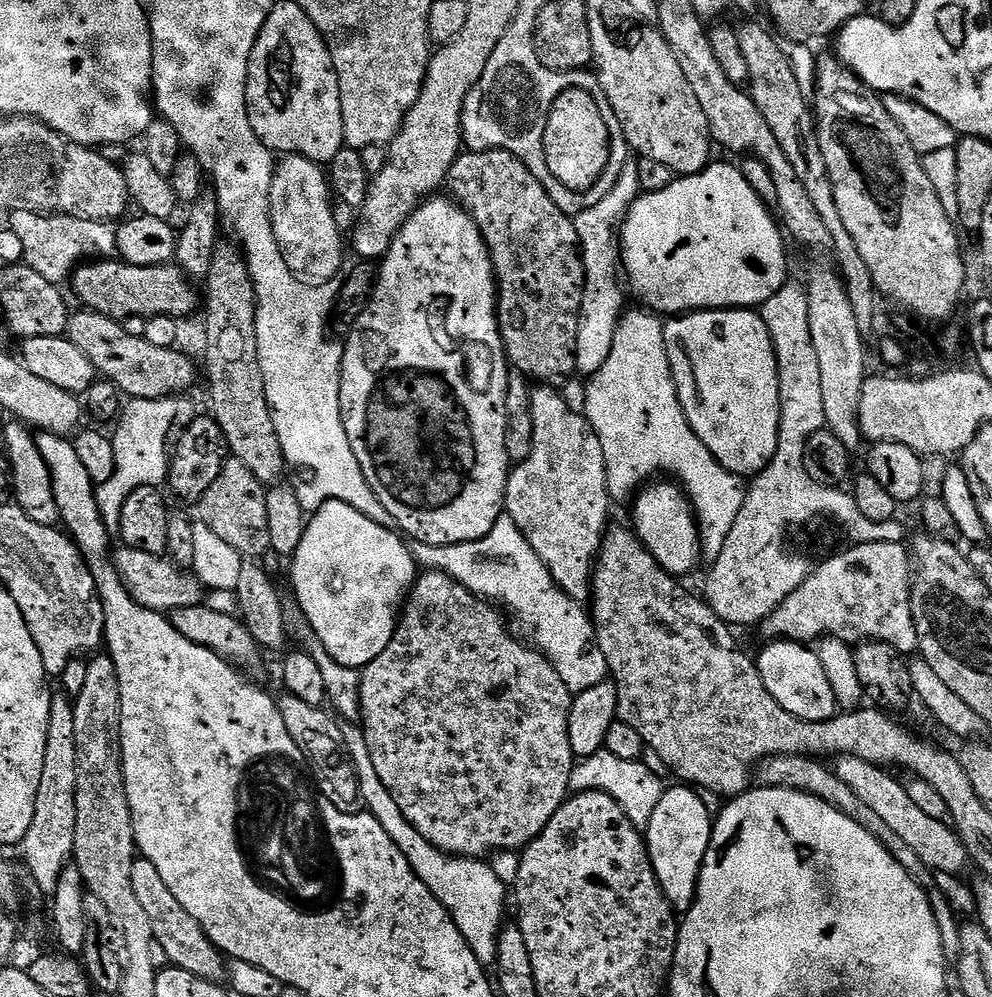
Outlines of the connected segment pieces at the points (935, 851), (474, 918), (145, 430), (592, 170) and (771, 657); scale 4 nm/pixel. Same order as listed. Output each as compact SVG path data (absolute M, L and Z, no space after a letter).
M837 756L834 760L834 771L842 782L854 790L854 794L862 798L871 810L874 810L882 821L886 822L890 830L902 838L910 849L914 850L926 867L933 873L945 872L948 876L956 876L970 868L970 859L966 846L961 842L956 829L951 823L944 823L921 811L910 798L907 787L895 780L893 773L878 764L871 764L862 758L853 756Z
M354 722L341 723L340 729L358 772L361 803L372 816L378 818L382 828L393 838L402 854L405 854L414 872L454 918L459 933L466 938L467 945L474 951L474 956L480 964L493 965L497 956L497 938L506 918L504 908L508 886L494 873L491 863L475 857L451 856L426 841L426 838L407 822L397 802L391 798L386 786L379 781L370 759L370 750L367 749L363 729Z
M165 398L162 400L129 399L124 411L115 425L116 436L111 437L114 446L114 462L116 469L110 482L99 485L96 489L98 506L102 518L109 530L115 529L122 518L123 504L130 494L144 485L160 486L168 479L170 467L170 440L172 423L180 412L179 399Z
M573 88L563 92L554 102L550 110L550 118L544 135L544 153L546 154L546 166L550 166L550 174L558 180L565 191L575 197L587 195L595 189L603 176L607 175L611 168L612 160L617 157L615 153L614 120L611 116L610 98L606 98L606 90L601 93L586 93L580 88Z
M773 640L765 645L760 656L755 657L756 668L762 674L762 682L766 682L766 690L774 694L774 702L782 710L803 720L829 720L837 715L834 690L830 690L826 670L822 670L819 651L811 652L808 644L798 644L795 640Z

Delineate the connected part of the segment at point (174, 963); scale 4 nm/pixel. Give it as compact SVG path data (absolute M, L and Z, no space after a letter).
M137 858L131 870L130 883L134 885L134 895L138 897L138 902L150 917L153 941L162 946L168 964L174 968L190 970L190 974L198 974L198 978L203 980L223 981L223 976L224 979L226 976L225 957L220 949L210 942L202 926L198 926L198 922L194 922L194 918L190 918L190 914L186 914L186 910L178 906L178 898L174 898L174 894L166 890L166 882L162 882L158 870L154 870L154 862Z

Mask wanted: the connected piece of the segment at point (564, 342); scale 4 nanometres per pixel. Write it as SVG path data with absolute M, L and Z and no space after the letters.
M486 150L485 152L461 151L457 156L454 166L450 166L446 188L449 188L451 199L455 200L459 207L463 208L473 222L480 228L484 236L484 242L488 245L488 253L492 256L492 271L496 274L496 286L498 289L498 319L500 321L500 333L504 339L504 350L508 354L508 363L515 371L527 376L529 381L540 386L560 386L563 380L568 380L571 376L577 375L575 364L575 350L578 341L579 314L582 310L584 272L583 254L580 250L578 232L575 229L573 217L563 213L558 206L554 206L554 201L546 194L542 182L526 170L526 166L514 154L503 152L502 150Z

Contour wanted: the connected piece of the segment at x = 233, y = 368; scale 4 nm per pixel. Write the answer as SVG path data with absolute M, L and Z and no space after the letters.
M232 244L216 245L214 263L206 281L208 301L202 304L202 312L203 308L205 312L204 368L208 371L208 392L212 395L210 415L222 426L229 453L241 460L265 486L276 486L283 481L280 479L284 476L286 461L258 366L256 291L243 251Z

